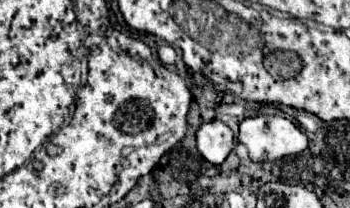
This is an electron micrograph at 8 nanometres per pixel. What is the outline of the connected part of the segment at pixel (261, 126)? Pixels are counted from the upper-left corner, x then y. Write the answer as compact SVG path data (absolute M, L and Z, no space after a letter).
M280 115L248 117L240 123L238 141L248 147L252 161L276 161L296 155L308 147L306 135Z

